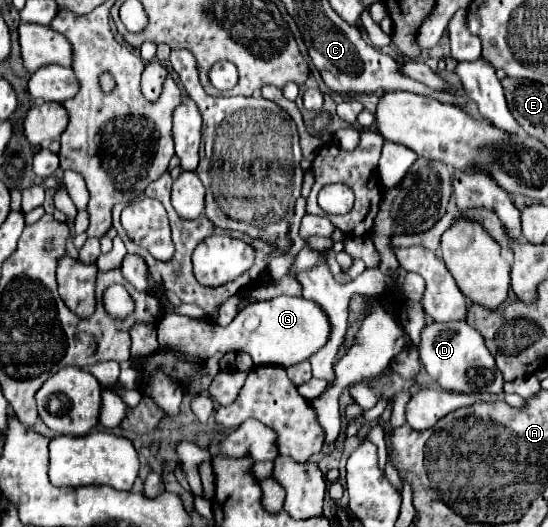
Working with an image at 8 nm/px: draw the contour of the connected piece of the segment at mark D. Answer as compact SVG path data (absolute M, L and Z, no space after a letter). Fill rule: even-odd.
M465 321L431 323L421 331L419 357L433 381L447 391L459 393L503 393L503 375L495 365L491 351L485 347L483 337Z

